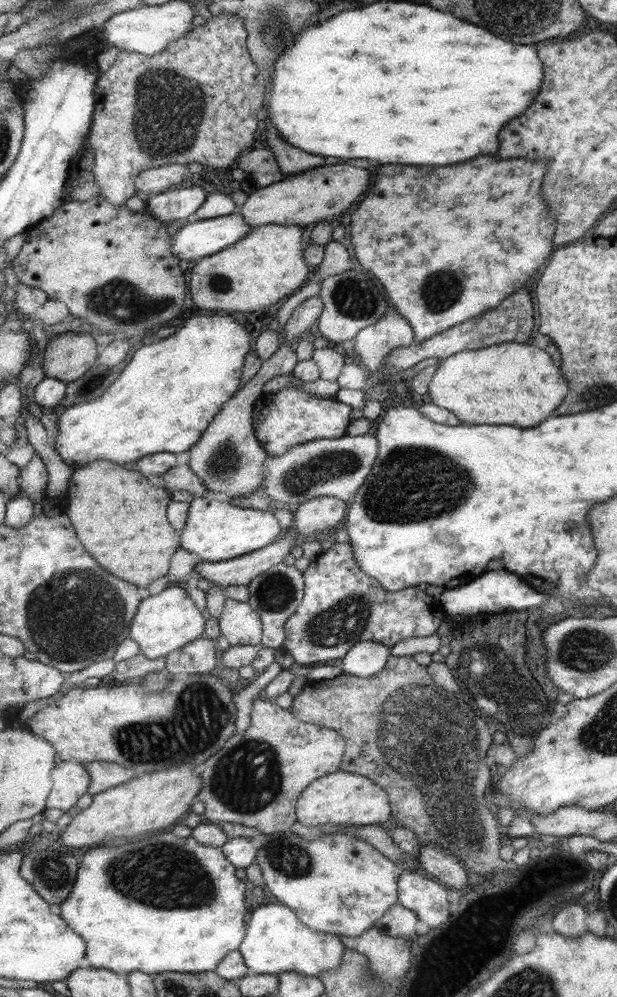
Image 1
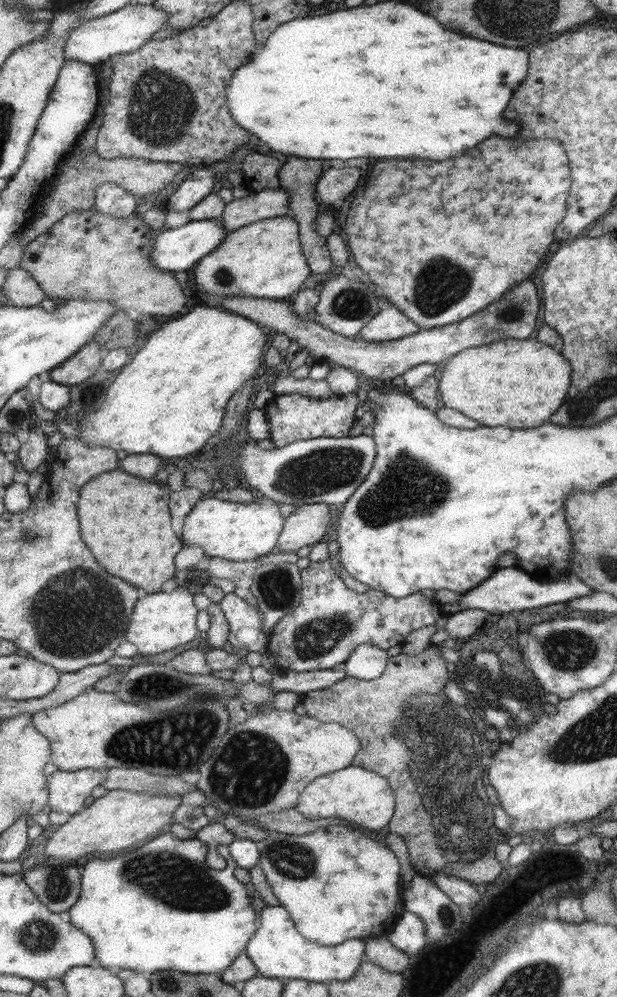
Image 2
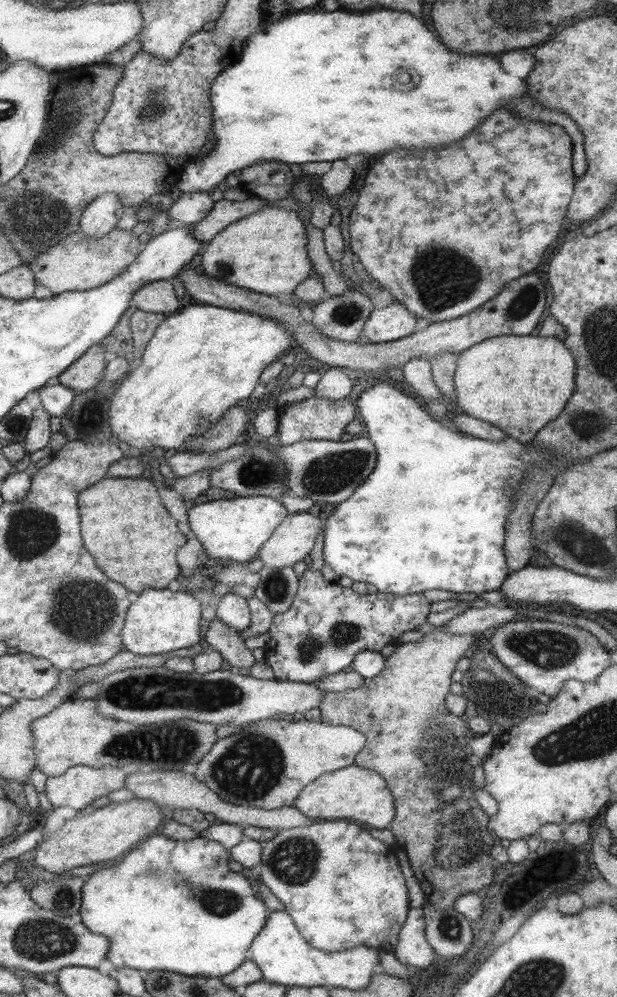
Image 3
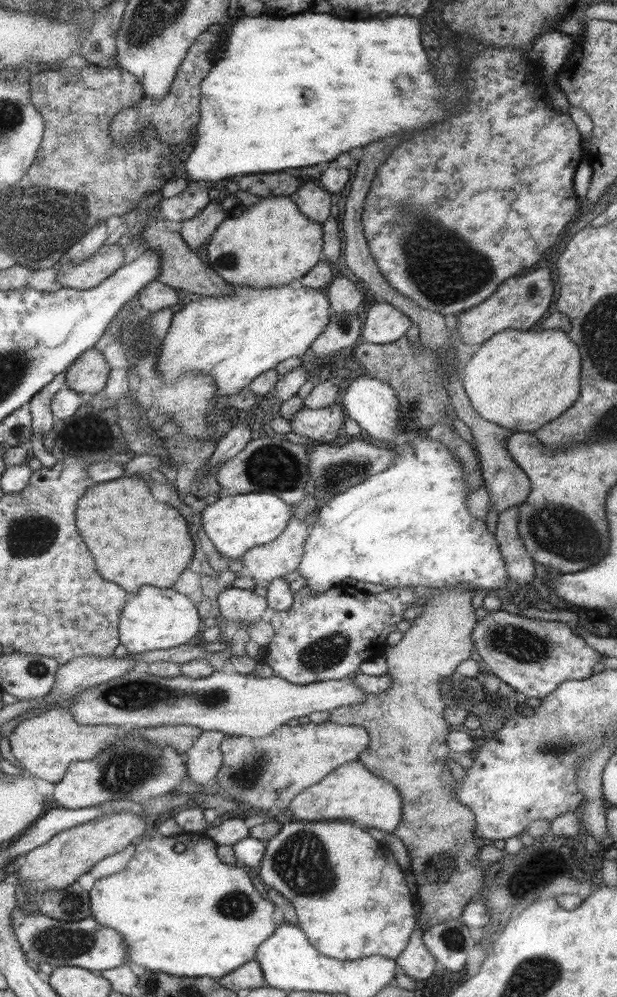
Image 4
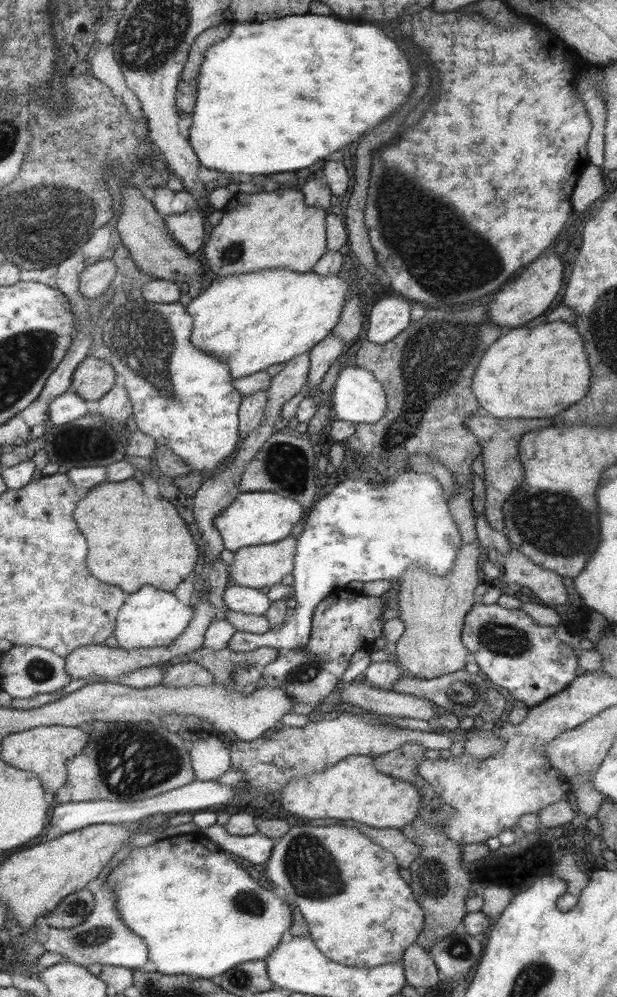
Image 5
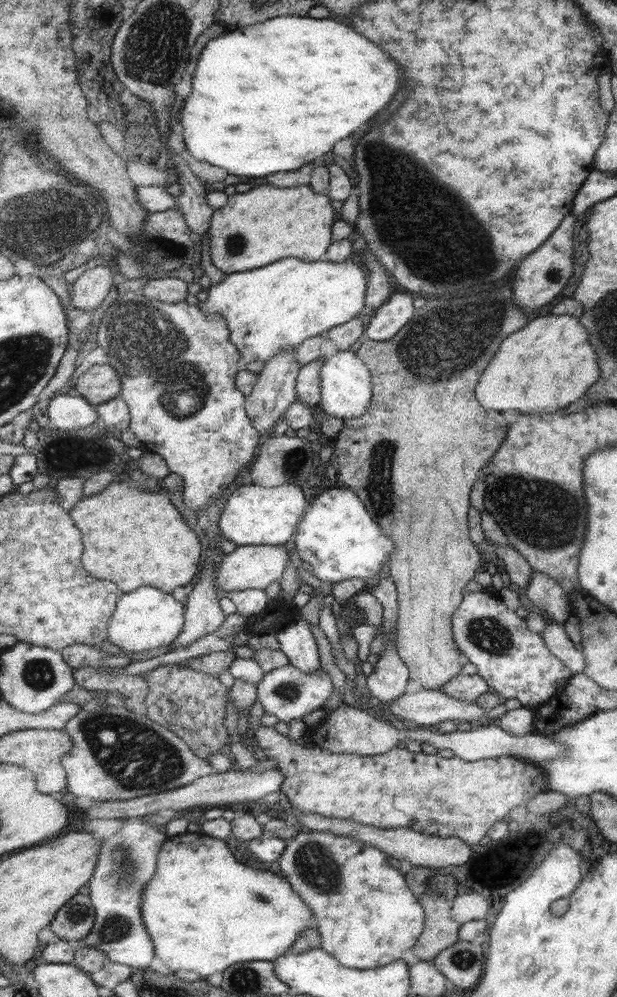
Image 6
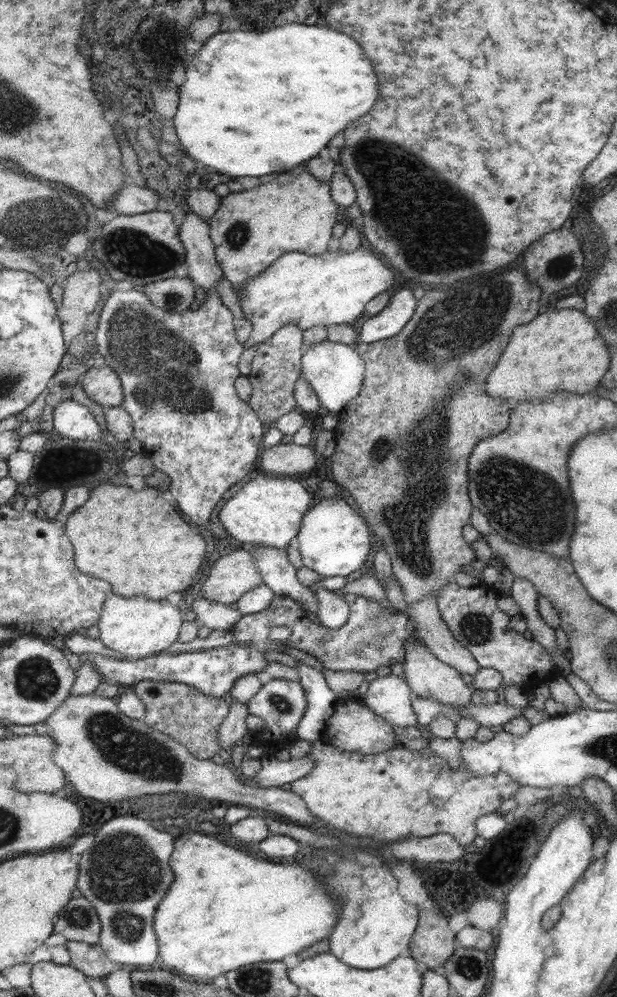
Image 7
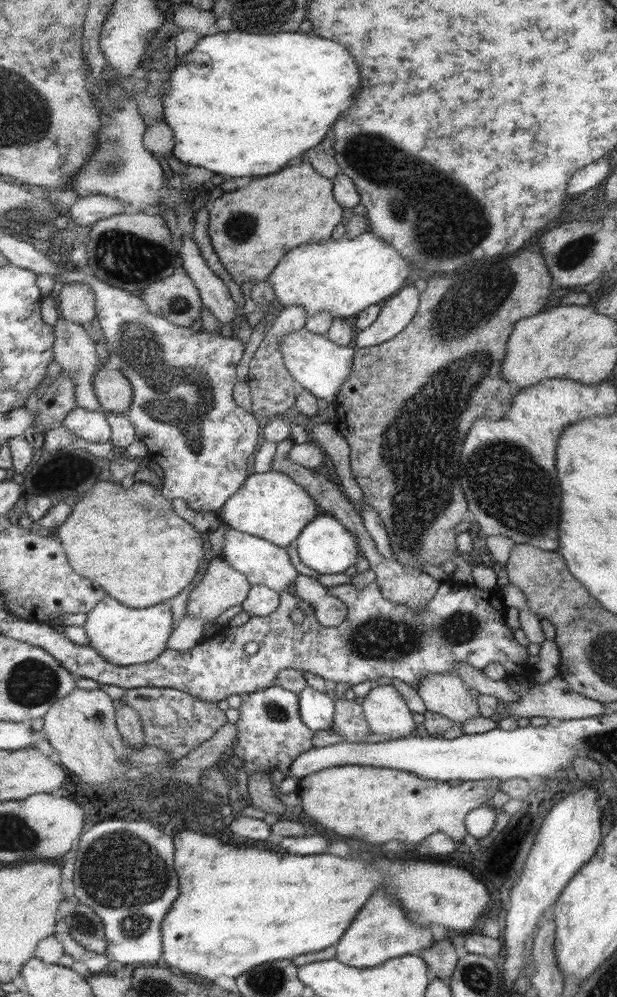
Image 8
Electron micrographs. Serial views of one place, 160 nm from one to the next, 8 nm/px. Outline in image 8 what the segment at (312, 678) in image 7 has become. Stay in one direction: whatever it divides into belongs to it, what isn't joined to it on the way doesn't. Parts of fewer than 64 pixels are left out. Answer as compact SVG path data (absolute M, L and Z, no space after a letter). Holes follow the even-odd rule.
M305 685L299 692L300 720L308 729L329 729L334 716L334 699L327 693L319 692L309 685Z

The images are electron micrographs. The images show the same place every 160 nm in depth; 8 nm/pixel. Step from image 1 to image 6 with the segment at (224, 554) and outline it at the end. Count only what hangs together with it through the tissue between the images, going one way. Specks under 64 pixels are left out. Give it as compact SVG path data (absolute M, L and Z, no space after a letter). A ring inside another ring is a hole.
M244 482L230 495L218 520L218 527L223 538L238 546L289 545L297 523L305 512L303 492L293 484L281 484L265 488Z

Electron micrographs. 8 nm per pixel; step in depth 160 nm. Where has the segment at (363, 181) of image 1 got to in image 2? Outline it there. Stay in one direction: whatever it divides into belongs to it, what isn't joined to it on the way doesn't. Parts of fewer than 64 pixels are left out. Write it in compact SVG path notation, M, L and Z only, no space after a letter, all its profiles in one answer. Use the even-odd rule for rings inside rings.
M325 165L322 173L314 182L314 201L328 208L331 204L342 202L357 186L359 170L357 168L329 168ZM280 186L249 192L247 196L227 203L219 220L226 228L225 232L231 232L259 220L290 215L289 201L289 193Z

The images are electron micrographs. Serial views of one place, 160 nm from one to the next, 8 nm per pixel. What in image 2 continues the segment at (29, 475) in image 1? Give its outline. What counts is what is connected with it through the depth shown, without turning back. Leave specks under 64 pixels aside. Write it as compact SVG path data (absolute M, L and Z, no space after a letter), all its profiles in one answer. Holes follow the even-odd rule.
M36 426L23 436L22 447L17 455L23 464L24 474L35 472L41 464L46 464L50 456L48 448L47 434Z

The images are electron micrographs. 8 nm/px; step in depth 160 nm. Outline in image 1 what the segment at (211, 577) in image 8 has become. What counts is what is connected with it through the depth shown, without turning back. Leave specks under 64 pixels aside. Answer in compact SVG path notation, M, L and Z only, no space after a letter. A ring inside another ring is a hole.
M316 496L302 501L295 511L293 528L299 538L307 539L307 534L315 530L325 530L335 526L345 516L346 501L334 496Z

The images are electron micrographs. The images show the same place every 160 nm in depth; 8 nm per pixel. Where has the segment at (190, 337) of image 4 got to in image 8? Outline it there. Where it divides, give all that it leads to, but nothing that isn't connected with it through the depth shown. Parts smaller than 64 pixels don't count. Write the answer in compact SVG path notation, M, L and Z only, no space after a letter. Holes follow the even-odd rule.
M366 231L355 238L343 236L338 240L325 240L323 244L311 242L292 248L273 267L267 282L271 284L275 311L283 307L300 306L304 308L307 317L326 310L333 318L344 319L349 316L355 317L367 306L395 295L409 281L407 274L409 274L409 266L403 257L384 241L377 239L371 231Z

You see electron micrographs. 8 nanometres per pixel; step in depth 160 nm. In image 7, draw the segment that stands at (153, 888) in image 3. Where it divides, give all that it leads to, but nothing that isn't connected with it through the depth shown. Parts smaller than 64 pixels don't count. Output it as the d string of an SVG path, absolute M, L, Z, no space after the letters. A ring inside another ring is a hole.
M201 832L180 833L169 868L173 868L175 880L169 892L165 892L165 900L157 906L153 928L157 928L157 940L161 940L161 964L189 976L211 980L244 964L281 961L321 938L328 938L337 920L340 906L327 898L307 870L249 858L243 851L233 850Z

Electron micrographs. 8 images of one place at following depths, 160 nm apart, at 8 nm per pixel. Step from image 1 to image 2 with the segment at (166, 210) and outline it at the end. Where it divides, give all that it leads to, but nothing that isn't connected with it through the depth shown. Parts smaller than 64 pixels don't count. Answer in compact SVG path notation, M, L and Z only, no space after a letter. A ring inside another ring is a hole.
M207 166L191 168L189 176L166 197L166 210L185 212L196 206L200 200L210 194L215 174L217 172Z

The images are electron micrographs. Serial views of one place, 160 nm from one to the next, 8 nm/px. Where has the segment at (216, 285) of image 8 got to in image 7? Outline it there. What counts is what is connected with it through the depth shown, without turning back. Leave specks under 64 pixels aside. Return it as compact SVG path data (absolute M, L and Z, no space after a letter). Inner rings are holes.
M188 211L183 215L178 230L179 240L186 250L187 277L205 292L215 290L215 283L222 277L209 227L208 221Z

